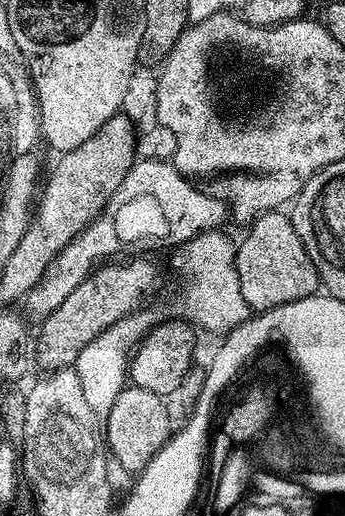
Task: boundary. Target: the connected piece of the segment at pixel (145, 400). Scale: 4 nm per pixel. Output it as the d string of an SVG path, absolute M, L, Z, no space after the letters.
M129 384L118 394L106 415L106 421L107 452L115 464L117 461L131 475L139 475L148 466L152 456L170 440L164 398L137 385Z

